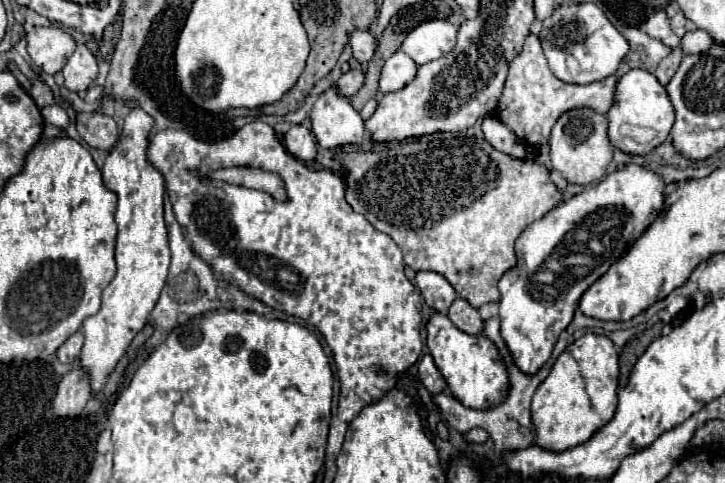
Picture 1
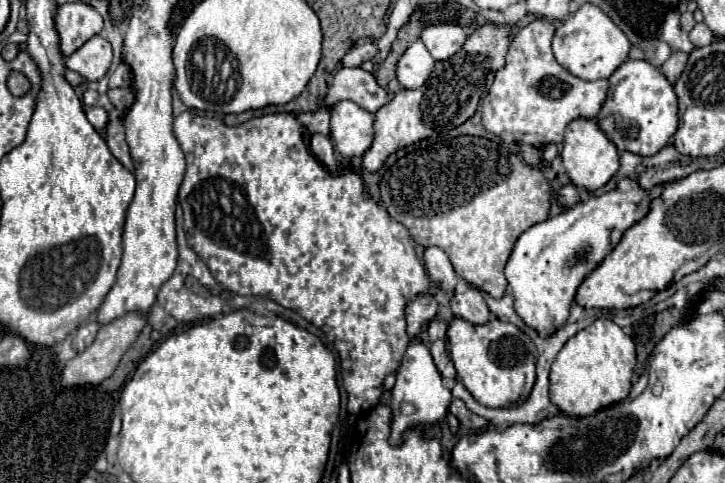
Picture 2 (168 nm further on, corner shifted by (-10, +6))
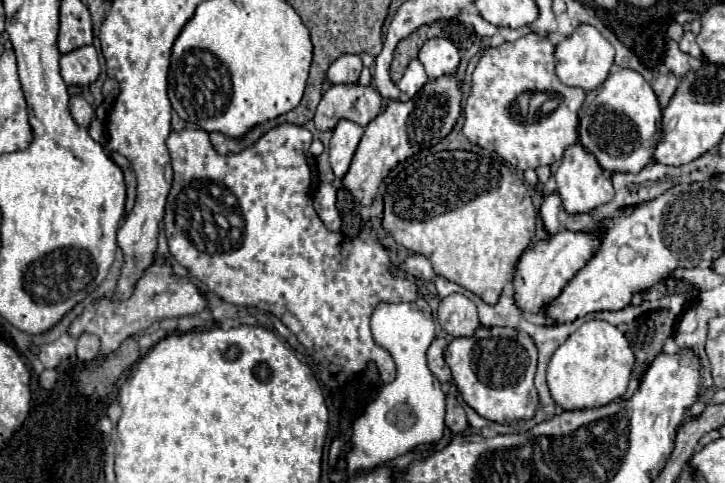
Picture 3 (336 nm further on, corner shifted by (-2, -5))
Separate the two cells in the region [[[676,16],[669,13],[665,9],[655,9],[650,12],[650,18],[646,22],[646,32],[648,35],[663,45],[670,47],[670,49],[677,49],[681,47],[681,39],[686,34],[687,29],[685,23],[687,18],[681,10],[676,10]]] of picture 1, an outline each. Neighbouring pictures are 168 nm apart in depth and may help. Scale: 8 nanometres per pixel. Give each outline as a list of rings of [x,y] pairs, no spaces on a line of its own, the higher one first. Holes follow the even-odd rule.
[[[655,9],[650,12],[650,18],[646,22],[646,32],[648,35],[663,45],[670,47],[670,49],[677,49],[681,47],[681,38],[671,30],[671,16],[665,9]]]
[[[676,10],[676,16],[672,14],[671,16],[671,30],[678,36],[678,38],[683,38],[686,34],[687,29],[685,28],[685,23],[687,18],[684,16],[684,13],[681,10]]]

